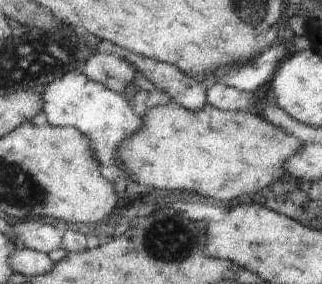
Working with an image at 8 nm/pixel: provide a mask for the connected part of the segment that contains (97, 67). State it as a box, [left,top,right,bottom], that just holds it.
[81,51,140,94]

